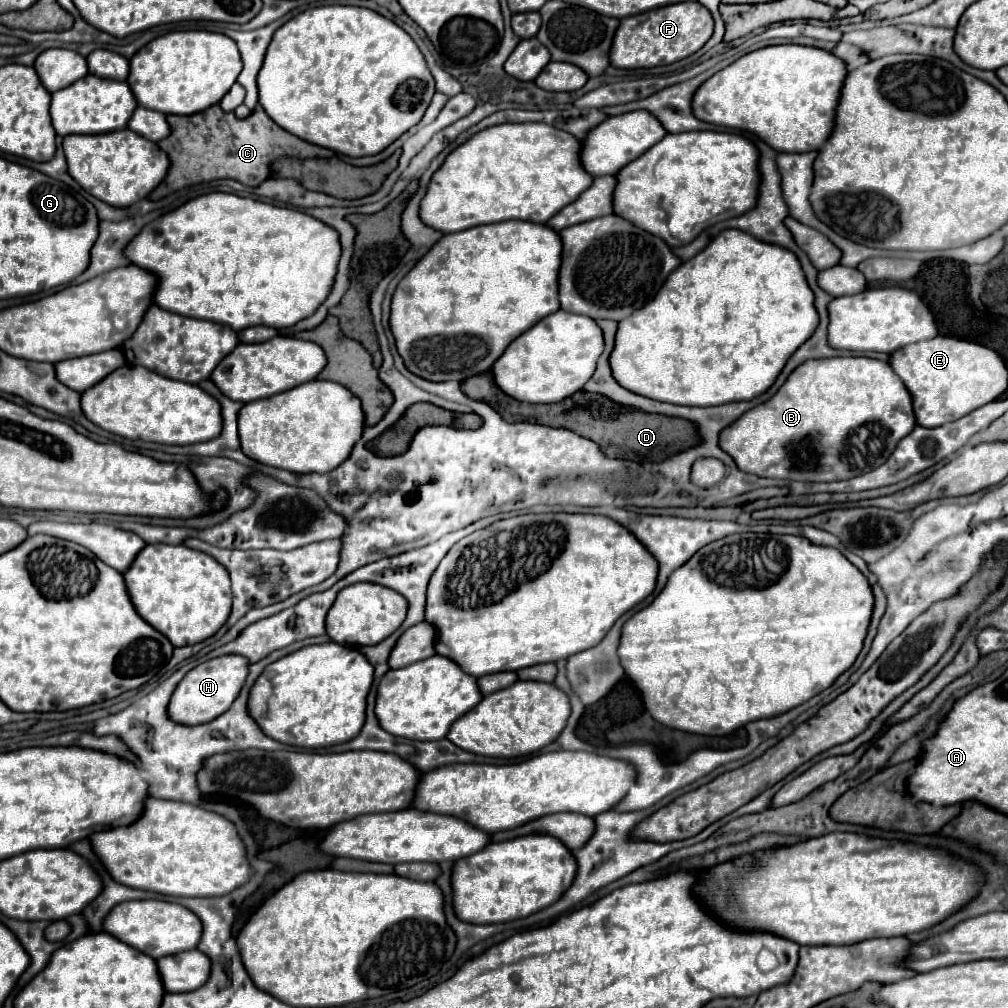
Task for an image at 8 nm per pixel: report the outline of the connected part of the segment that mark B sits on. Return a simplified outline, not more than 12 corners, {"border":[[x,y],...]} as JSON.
{"border":[[887,362],[799,364],[723,428],[747,474],[801,482],[883,464],[913,428]]}

